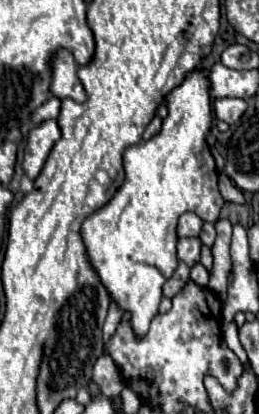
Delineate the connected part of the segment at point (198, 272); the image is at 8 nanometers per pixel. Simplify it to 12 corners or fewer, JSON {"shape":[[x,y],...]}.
{"shape":[[201,264],[191,268],[191,282],[205,288],[209,272]]}

